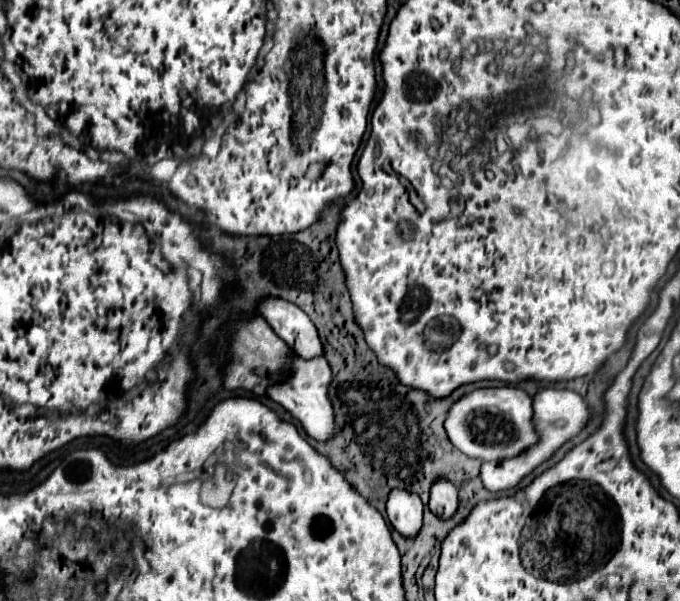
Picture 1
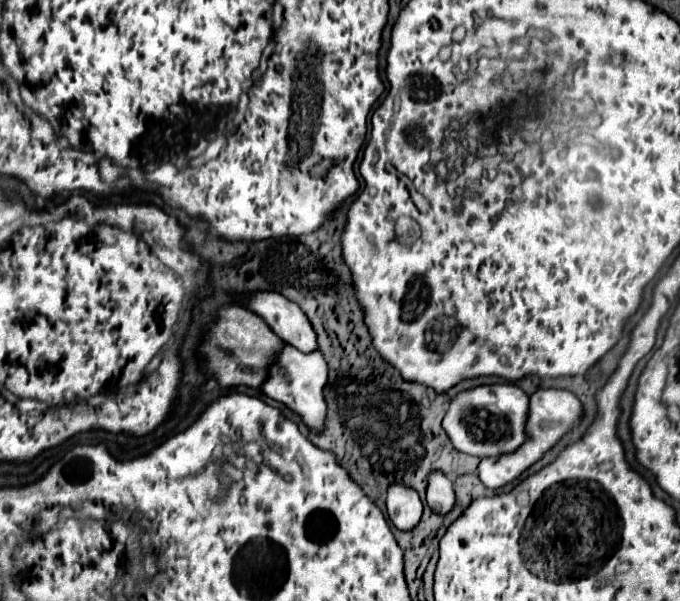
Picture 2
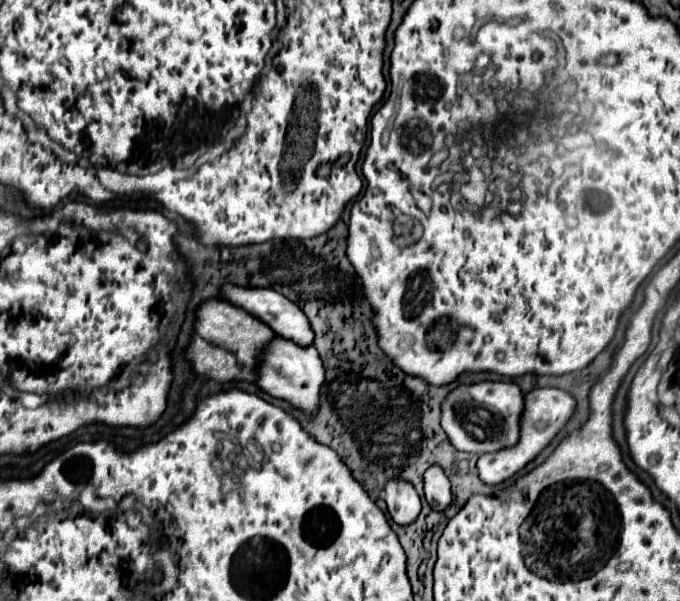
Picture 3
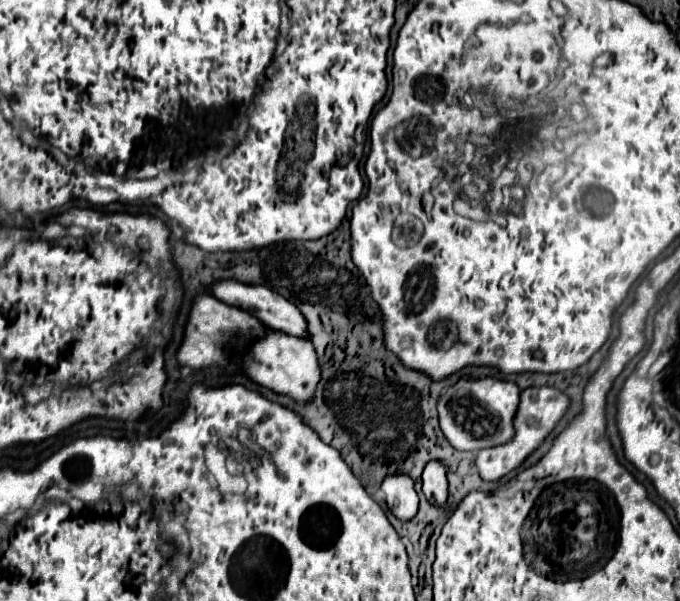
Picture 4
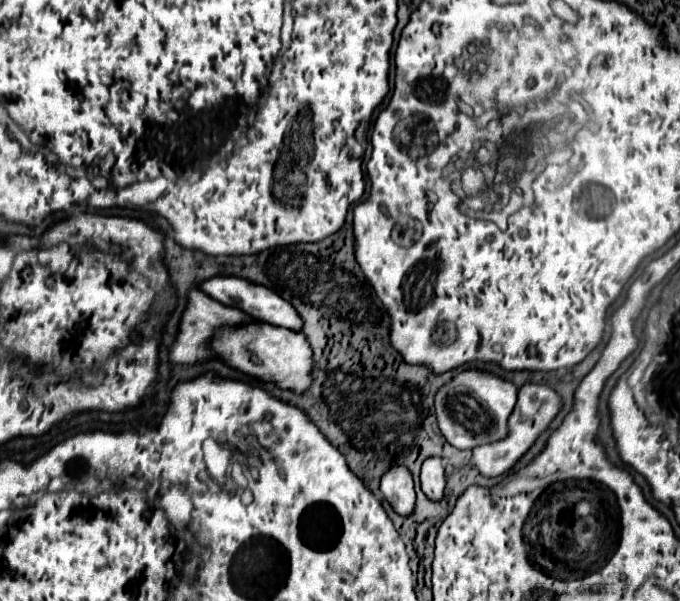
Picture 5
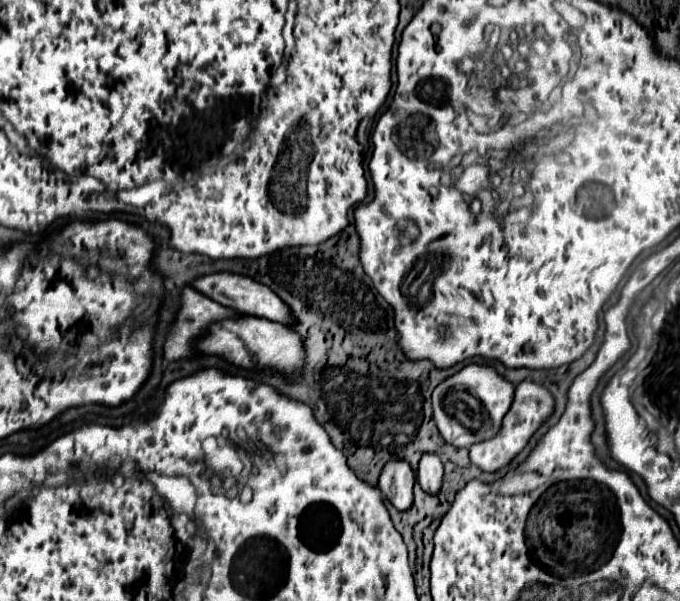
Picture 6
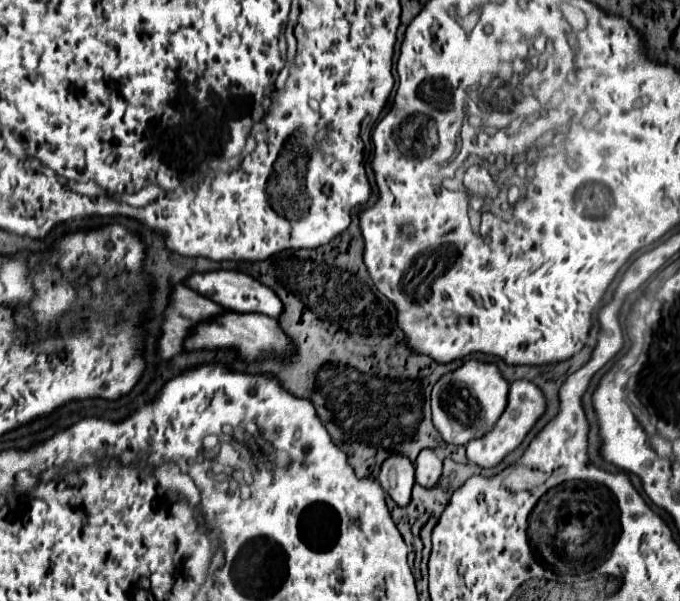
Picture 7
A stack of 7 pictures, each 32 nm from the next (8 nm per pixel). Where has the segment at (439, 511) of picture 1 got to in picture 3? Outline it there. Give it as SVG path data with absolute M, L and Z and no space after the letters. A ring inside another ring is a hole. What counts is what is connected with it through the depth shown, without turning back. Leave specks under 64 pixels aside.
M432 466L424 472L424 494L436 510L444 510L450 504L450 480L440 466Z

